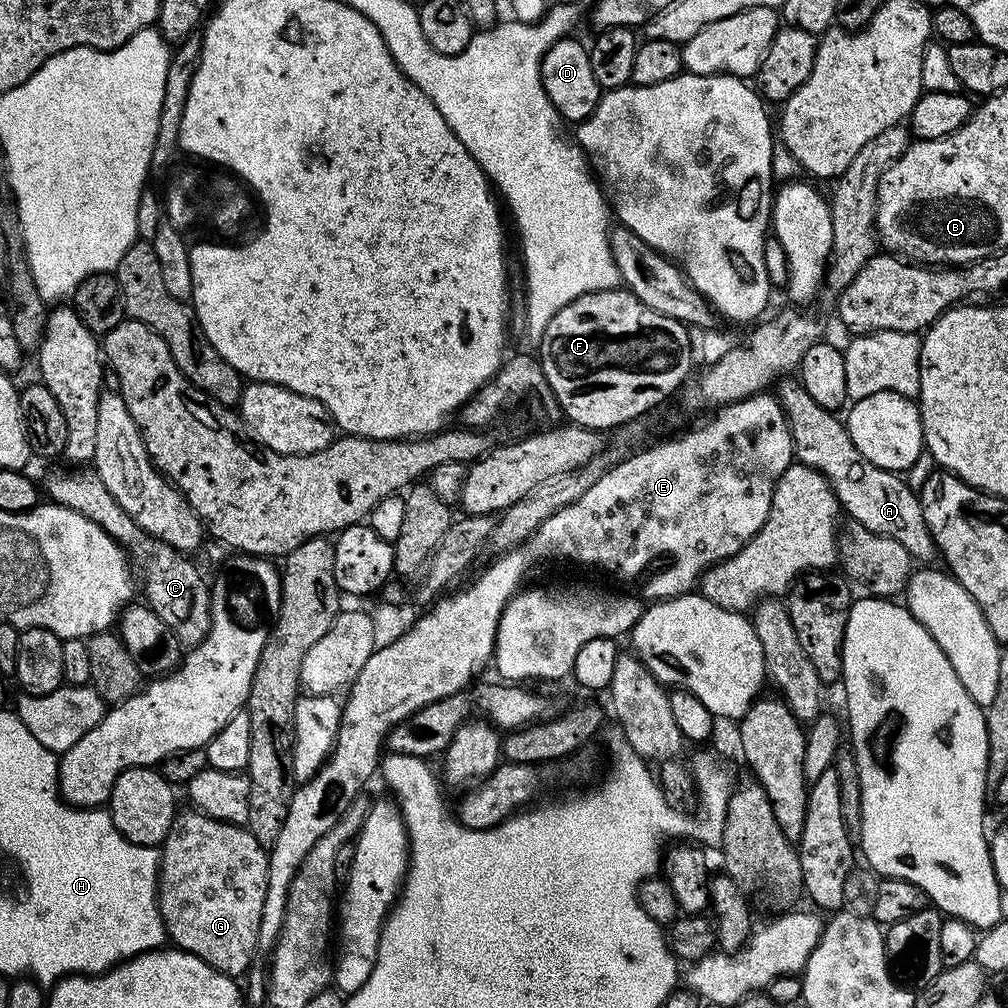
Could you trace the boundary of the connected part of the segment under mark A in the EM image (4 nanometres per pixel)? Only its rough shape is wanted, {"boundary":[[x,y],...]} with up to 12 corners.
{"boundary":[[795,379],[778,399],[793,457],[866,530],[937,555],[919,495],[858,454]]}

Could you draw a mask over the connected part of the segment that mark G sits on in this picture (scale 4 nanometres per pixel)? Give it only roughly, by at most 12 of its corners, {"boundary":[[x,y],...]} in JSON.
{"boundary":[[177,815],[158,848],[167,939],[223,976],[253,967],[268,853]]}

